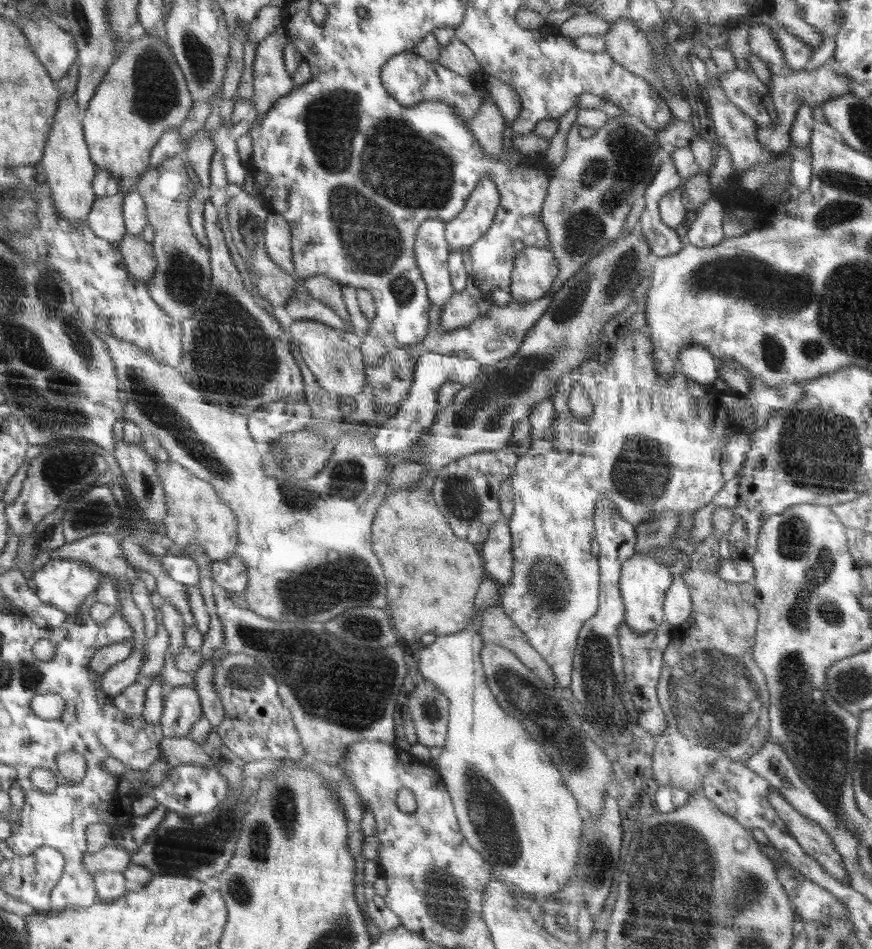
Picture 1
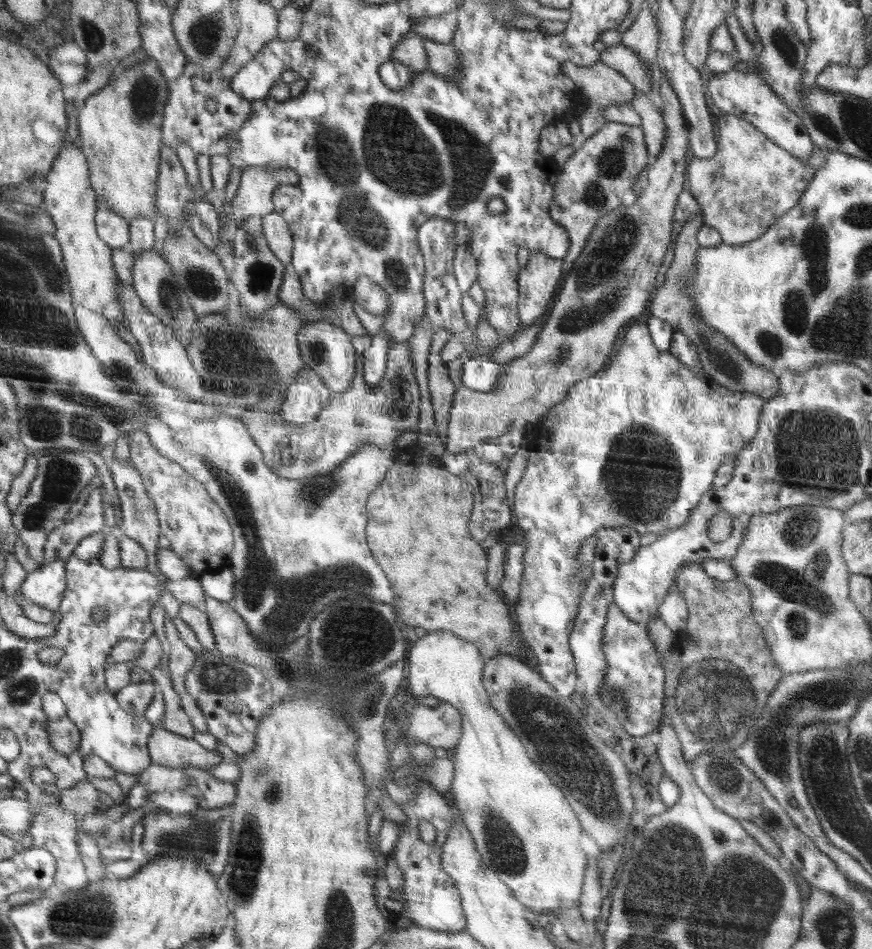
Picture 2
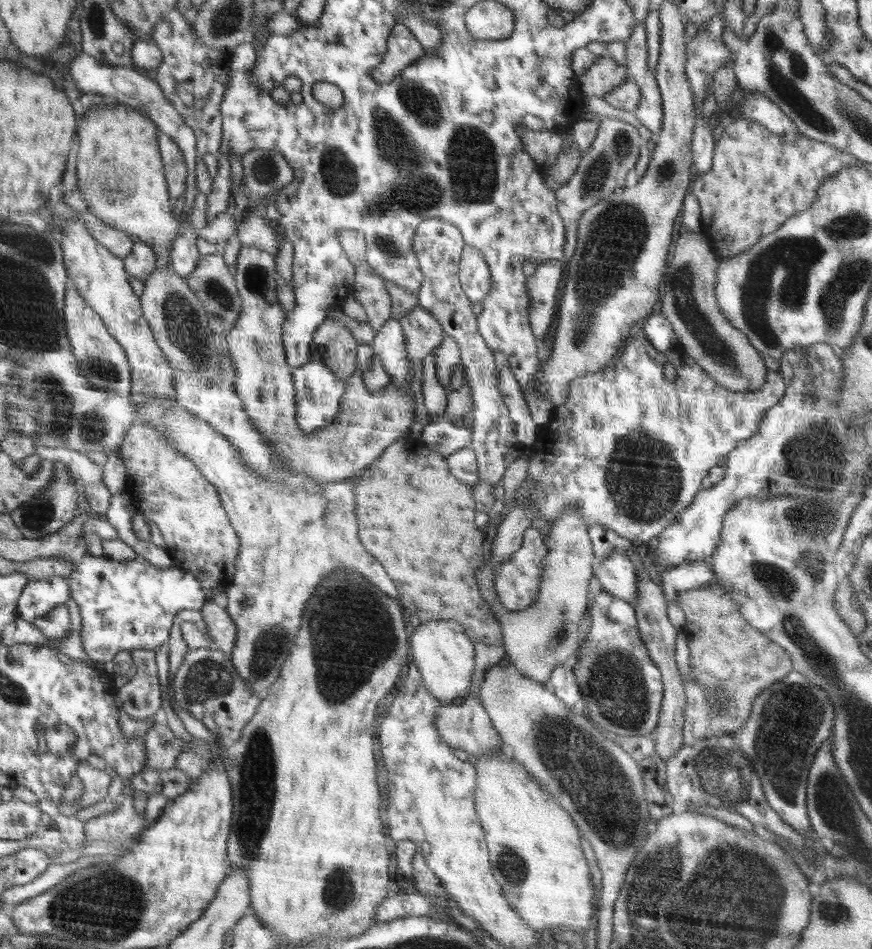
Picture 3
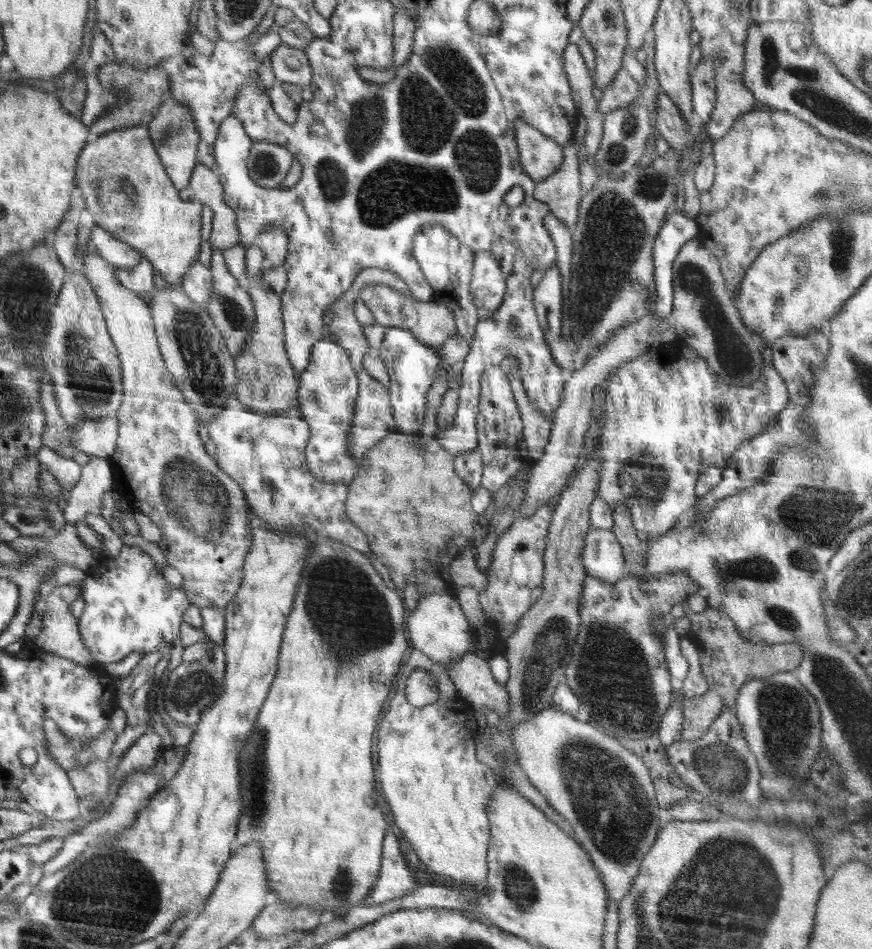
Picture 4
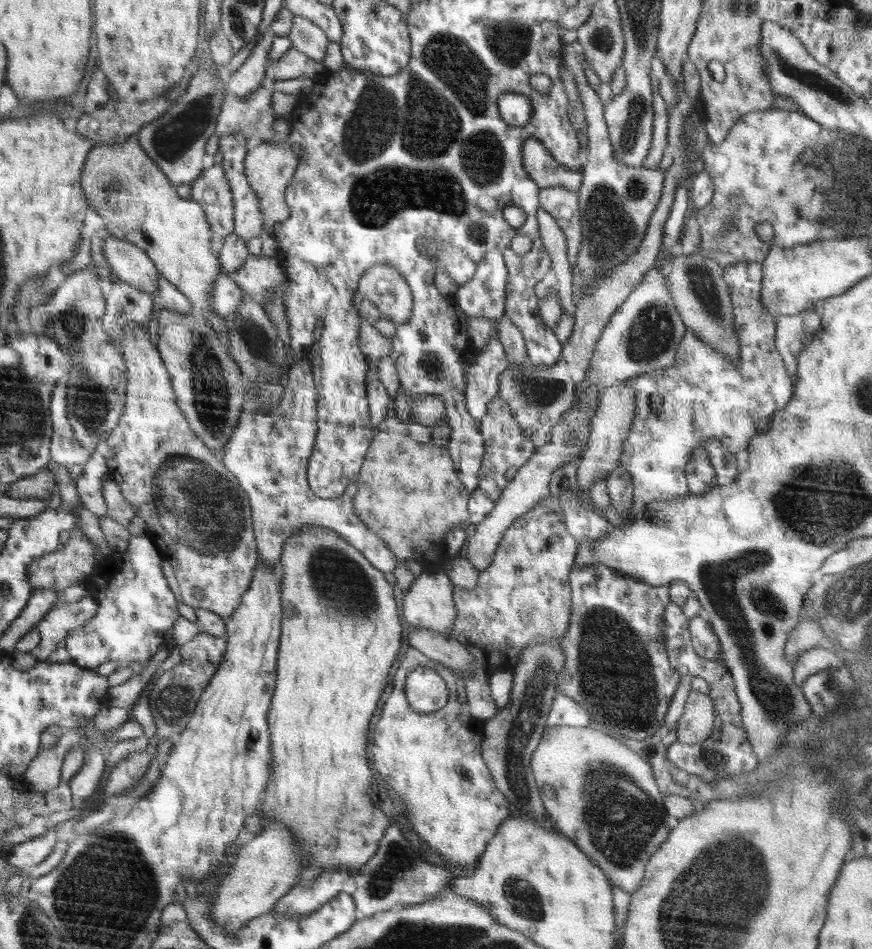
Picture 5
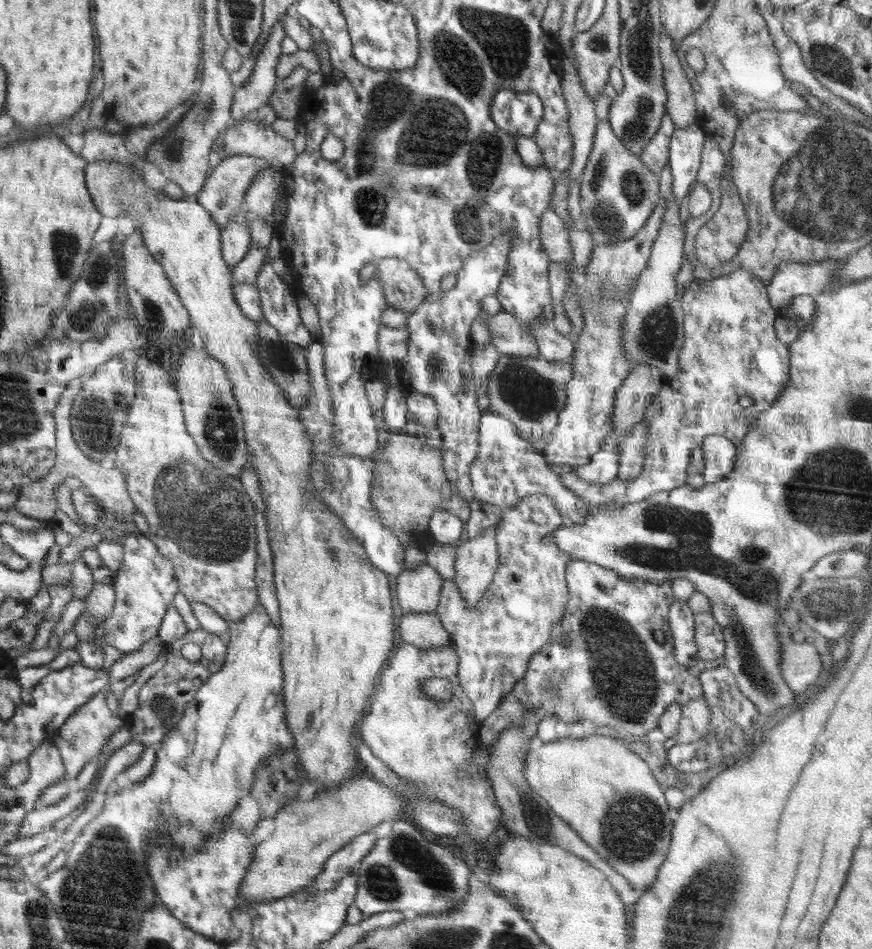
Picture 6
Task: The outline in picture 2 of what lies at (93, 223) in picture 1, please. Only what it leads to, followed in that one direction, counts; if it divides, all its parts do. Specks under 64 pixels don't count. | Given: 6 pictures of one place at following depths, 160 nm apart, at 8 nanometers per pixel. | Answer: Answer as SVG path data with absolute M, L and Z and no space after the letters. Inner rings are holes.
M112 209L96 212L97 235L111 248L127 249L130 242L129 221Z

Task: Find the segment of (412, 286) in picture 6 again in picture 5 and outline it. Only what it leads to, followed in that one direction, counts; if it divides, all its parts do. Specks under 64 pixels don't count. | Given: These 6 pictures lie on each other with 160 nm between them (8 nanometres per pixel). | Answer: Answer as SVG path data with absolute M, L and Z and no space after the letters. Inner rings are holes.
M377 264L368 268L359 280L357 291L354 296L353 306L360 307L362 300L370 300L381 312L381 318L391 320L398 326L409 321L413 309L413 296L409 284L404 275L392 264Z

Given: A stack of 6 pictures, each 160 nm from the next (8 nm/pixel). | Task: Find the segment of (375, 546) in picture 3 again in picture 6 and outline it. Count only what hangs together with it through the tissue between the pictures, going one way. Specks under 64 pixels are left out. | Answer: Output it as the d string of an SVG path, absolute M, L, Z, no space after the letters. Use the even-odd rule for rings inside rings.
M405 432L390 436L380 458L374 454L369 458L374 462L373 500L381 514L384 525L402 540L404 548L410 544L422 544L422 540L430 538L429 522L434 511L454 513L462 521L470 516L469 506L454 494L451 484L446 479L440 449L429 447L424 438L409 436Z

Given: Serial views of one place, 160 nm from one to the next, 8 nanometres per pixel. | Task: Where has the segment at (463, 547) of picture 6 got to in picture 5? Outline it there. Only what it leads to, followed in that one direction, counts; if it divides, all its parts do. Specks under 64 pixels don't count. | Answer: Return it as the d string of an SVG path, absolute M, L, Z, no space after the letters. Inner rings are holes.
M589 382L577 384L576 401L570 410L563 413L558 424L551 428L550 441L544 447L532 452L528 462L515 473L513 479L502 489L502 496L496 500L494 510L476 525L476 530L469 532L463 549L463 559L468 560L472 568L476 568L478 576L490 567L498 543L513 520L529 512L540 500L550 496L550 489L547 487L552 474L570 462L580 462L582 454L588 448L591 420L599 405L599 396L604 388L606 387L602 384L589 384Z

